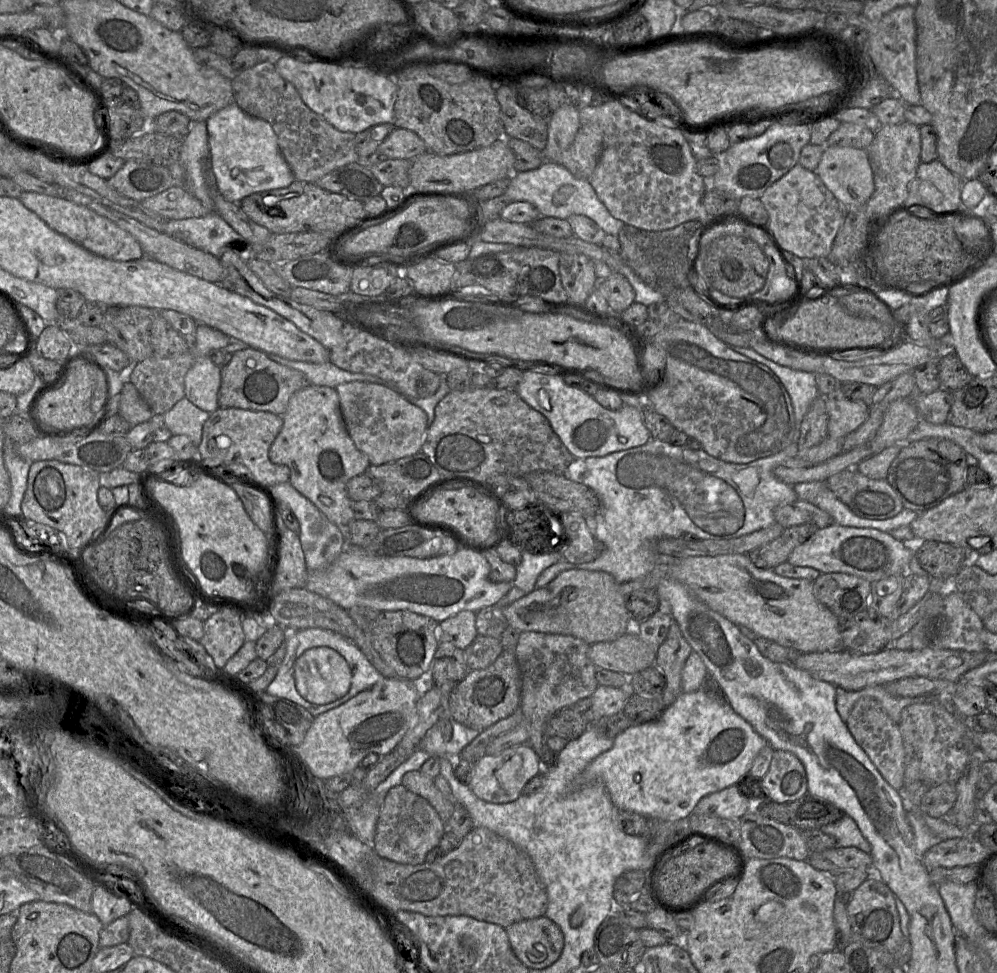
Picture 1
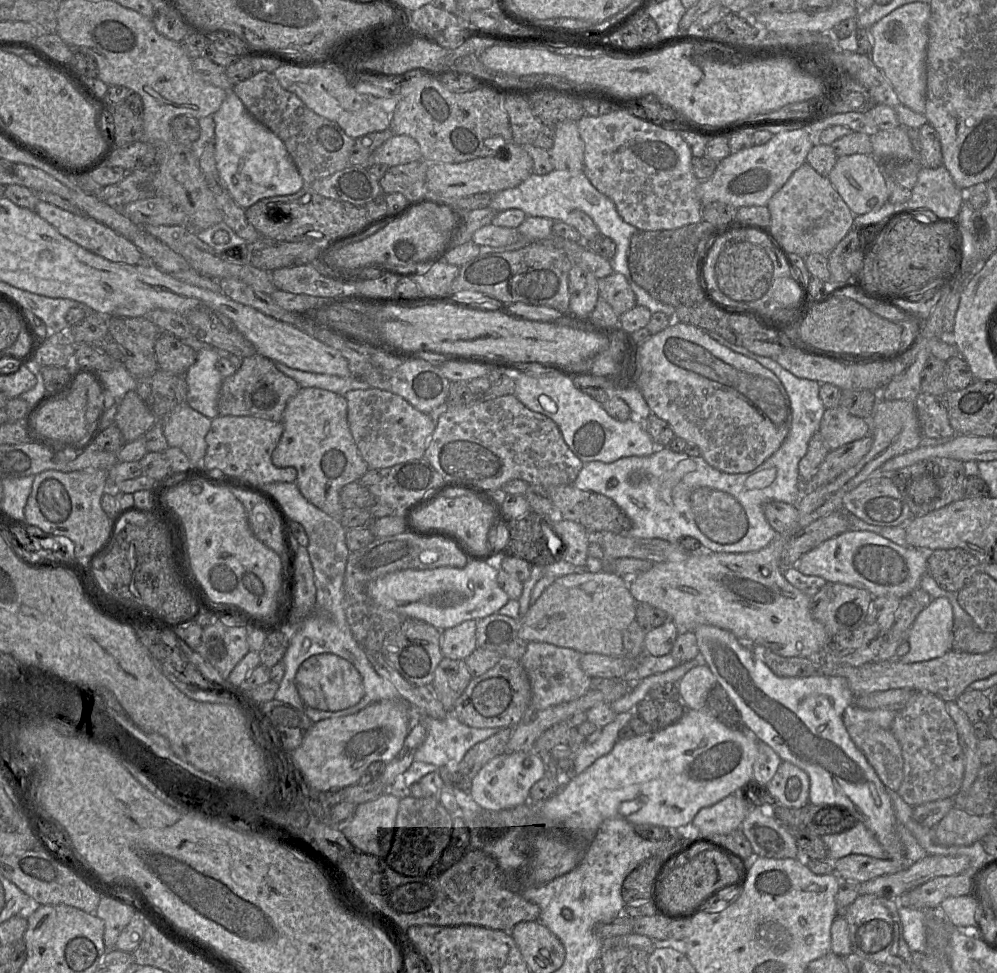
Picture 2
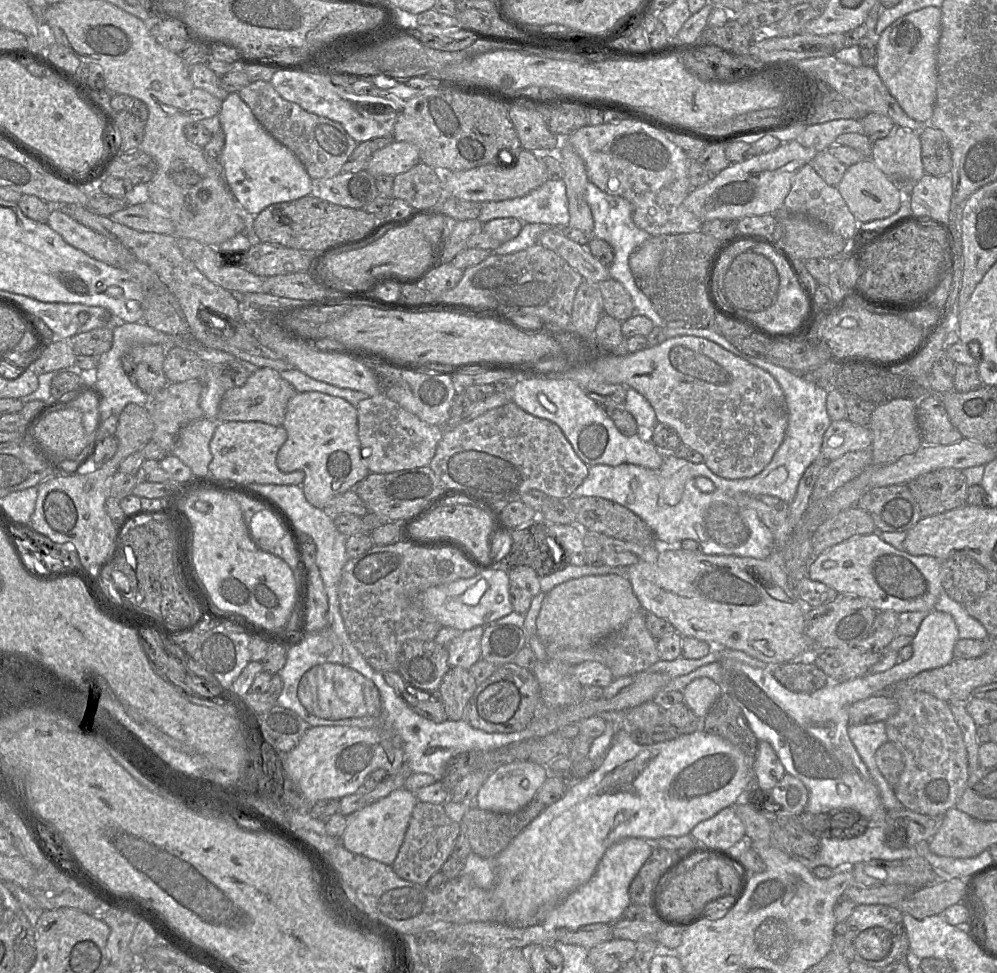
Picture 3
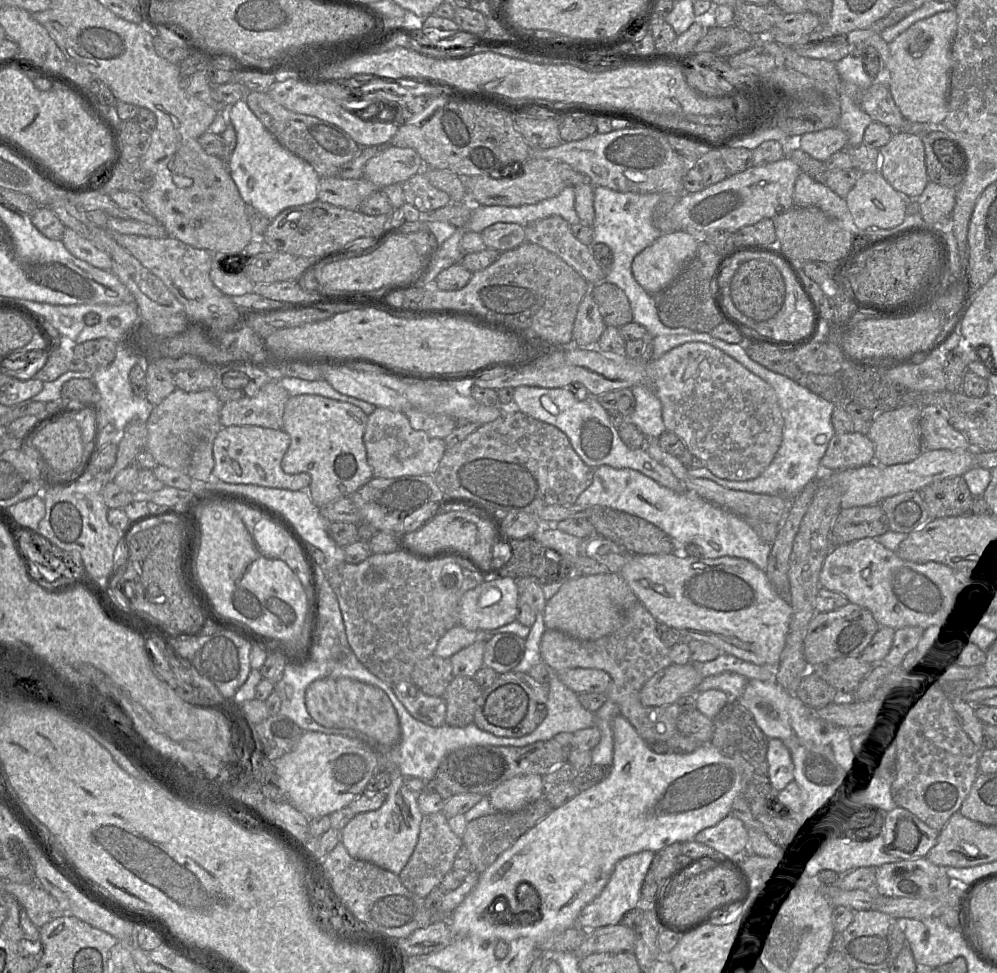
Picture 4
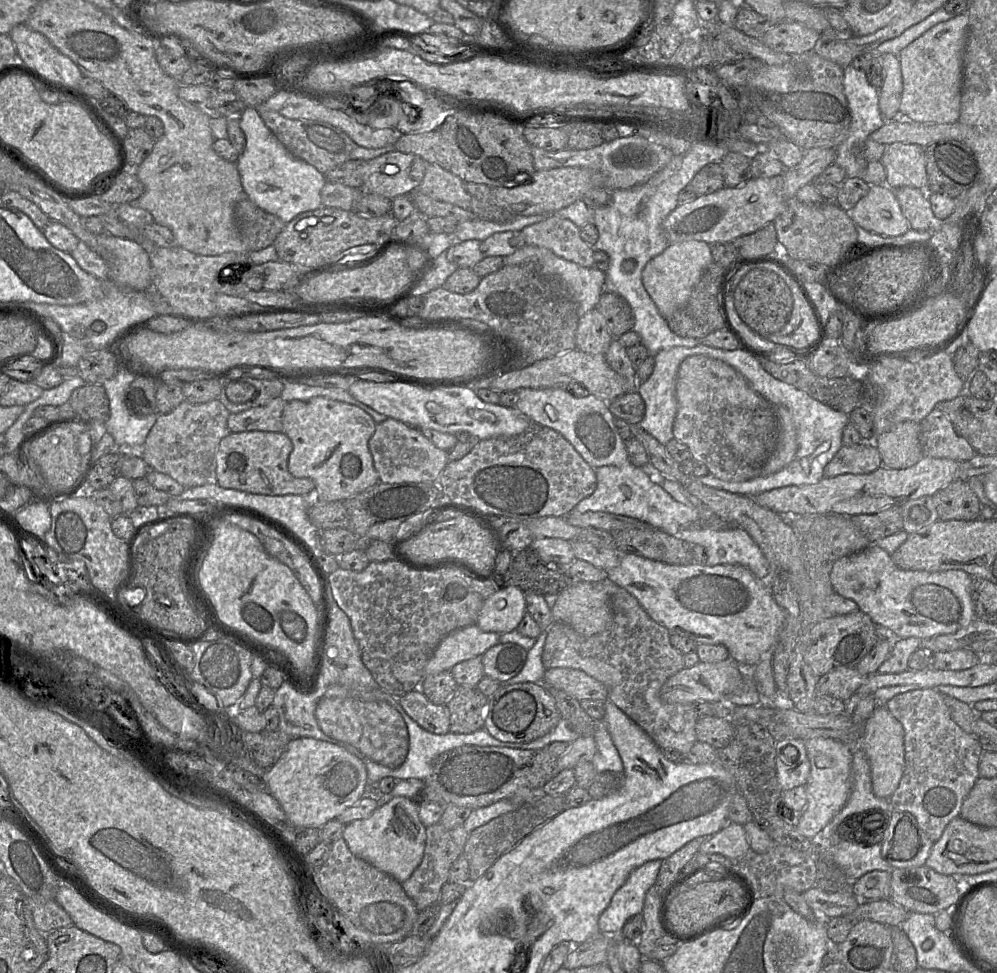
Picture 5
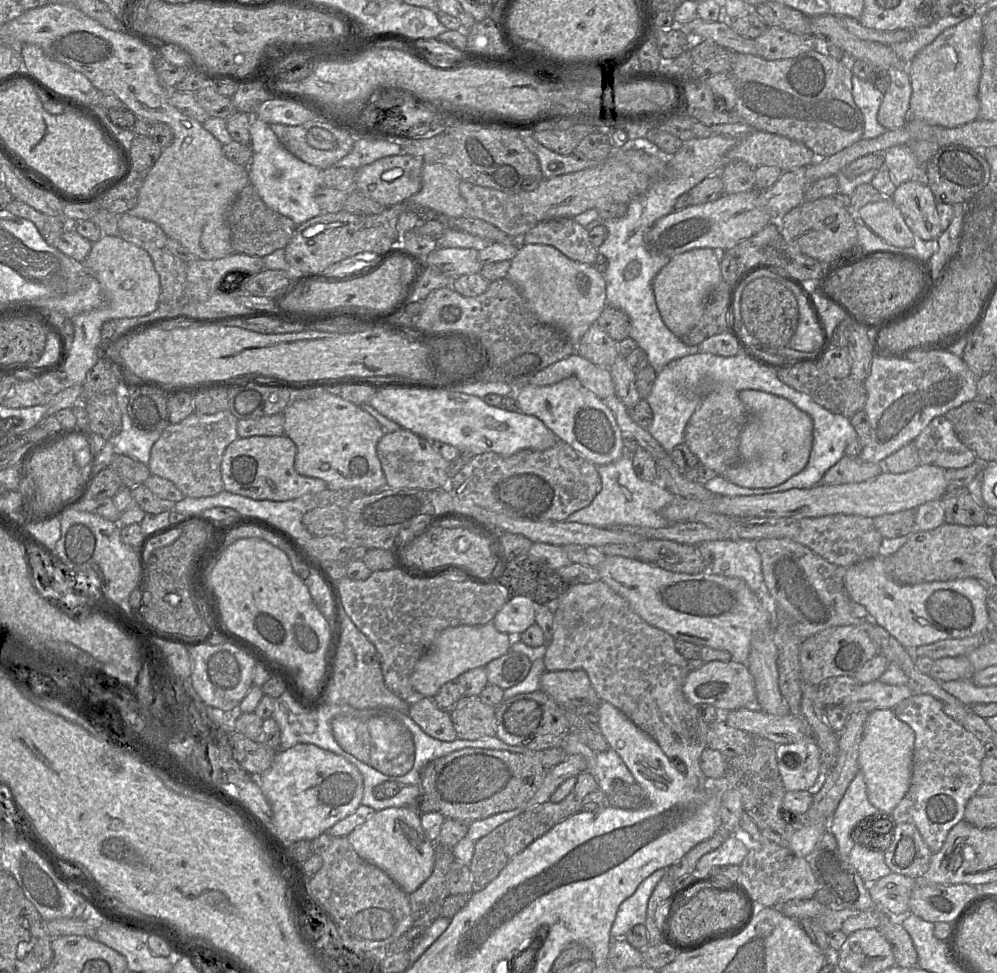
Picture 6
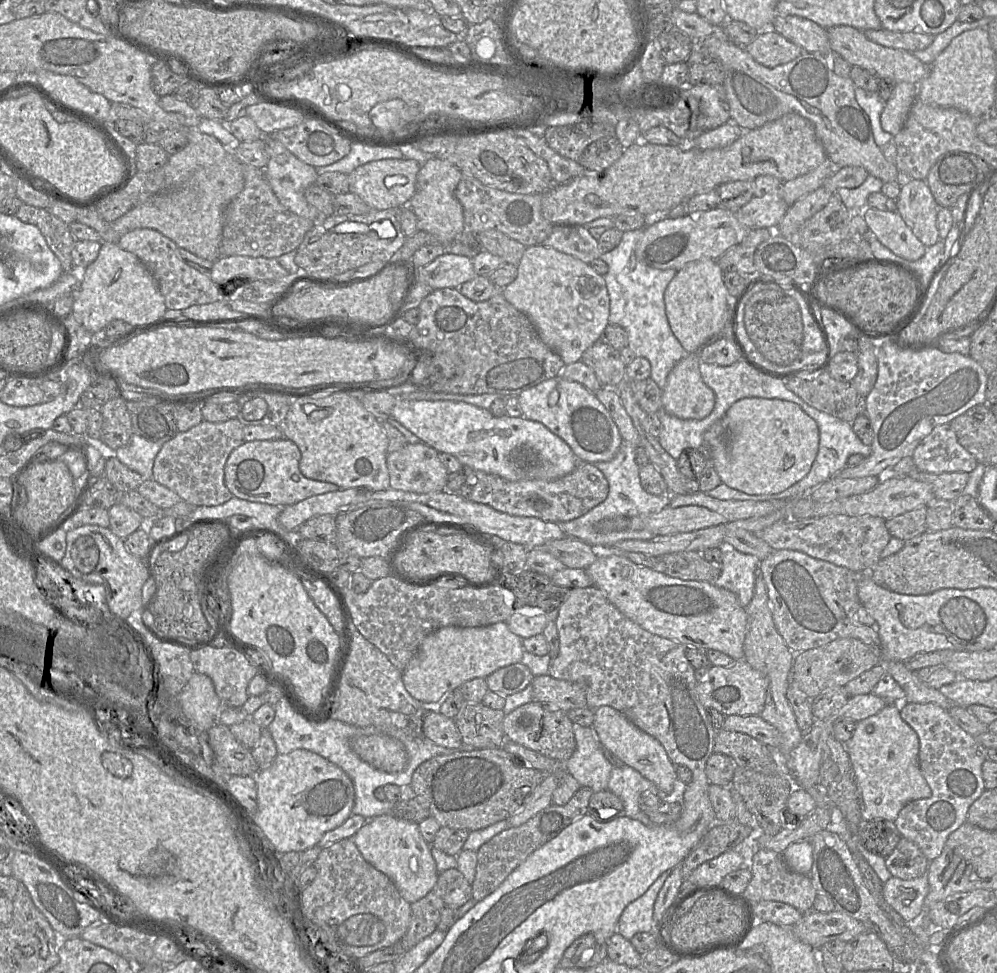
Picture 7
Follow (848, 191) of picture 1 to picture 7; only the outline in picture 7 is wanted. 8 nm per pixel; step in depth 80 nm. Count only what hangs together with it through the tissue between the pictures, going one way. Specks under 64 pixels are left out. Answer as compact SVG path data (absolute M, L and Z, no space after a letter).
M867 206L863 217L877 239L895 255L909 261L920 259L926 246L914 235L897 211L883 211Z

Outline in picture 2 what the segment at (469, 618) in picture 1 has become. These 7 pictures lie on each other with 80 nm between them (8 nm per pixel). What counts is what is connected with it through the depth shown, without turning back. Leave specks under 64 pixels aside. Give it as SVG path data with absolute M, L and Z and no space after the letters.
M466 620L441 631L441 652L444 657L465 660L476 648L476 620Z

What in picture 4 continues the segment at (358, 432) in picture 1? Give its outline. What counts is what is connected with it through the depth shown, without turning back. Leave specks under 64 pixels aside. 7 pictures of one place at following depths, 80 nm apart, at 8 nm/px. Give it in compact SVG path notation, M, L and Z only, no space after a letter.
M376 407L368 415L363 441L374 477L387 479L433 475L446 450L444 439L430 437L423 430L415 430L405 413L381 407Z

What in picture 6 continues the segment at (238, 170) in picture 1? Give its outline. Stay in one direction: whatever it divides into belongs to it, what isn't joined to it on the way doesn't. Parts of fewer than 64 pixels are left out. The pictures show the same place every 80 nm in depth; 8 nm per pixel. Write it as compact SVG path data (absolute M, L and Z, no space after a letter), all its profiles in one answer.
M251 115L250 145L253 155L247 172L251 183L263 202L272 210L292 219L300 225L323 211L315 200L315 192L320 187L320 169L303 162L289 152L276 137L270 125Z

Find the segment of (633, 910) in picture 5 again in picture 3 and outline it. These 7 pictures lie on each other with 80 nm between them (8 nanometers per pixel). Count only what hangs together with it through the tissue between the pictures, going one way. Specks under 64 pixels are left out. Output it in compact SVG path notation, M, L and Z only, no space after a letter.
M628 837L611 845L602 856L591 879L547 911L541 925L546 929L577 930L590 924L612 925L624 918L624 912L631 904L629 886L652 851L652 846L642 838Z

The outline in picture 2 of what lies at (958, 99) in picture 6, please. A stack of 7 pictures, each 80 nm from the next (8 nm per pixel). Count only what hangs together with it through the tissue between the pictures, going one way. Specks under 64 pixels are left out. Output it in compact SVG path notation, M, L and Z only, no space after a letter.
M913 2L895 9L869 28L873 41L873 63L888 80L900 101L919 114L925 114L926 110L926 55L930 15L928 3Z

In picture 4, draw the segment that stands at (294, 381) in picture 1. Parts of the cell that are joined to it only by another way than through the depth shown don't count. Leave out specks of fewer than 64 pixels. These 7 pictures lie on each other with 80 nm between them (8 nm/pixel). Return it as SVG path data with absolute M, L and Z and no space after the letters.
M279 381L265 384L254 396L222 404L223 427L255 425L271 429L283 428L283 415L290 395Z

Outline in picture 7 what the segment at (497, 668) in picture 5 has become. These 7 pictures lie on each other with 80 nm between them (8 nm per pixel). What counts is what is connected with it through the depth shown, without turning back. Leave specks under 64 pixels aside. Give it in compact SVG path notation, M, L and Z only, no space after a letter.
M518 662L499 668L485 679L490 691L507 697L531 685L534 676L525 664Z

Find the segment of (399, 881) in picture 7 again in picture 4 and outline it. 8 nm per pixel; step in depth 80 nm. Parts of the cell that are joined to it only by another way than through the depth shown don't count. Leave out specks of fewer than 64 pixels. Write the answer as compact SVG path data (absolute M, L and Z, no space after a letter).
M397 768L384 769L391 779L385 801L377 810L355 815L342 829L341 842L353 858L370 862L399 876L417 844L423 814L418 806L417 794L405 784L407 778Z

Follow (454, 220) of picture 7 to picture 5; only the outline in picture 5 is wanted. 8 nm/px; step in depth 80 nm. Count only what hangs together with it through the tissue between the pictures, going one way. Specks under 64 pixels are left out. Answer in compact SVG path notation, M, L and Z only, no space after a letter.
M427 164L419 191L465 210L471 207L471 197L465 189L465 182L438 164Z

